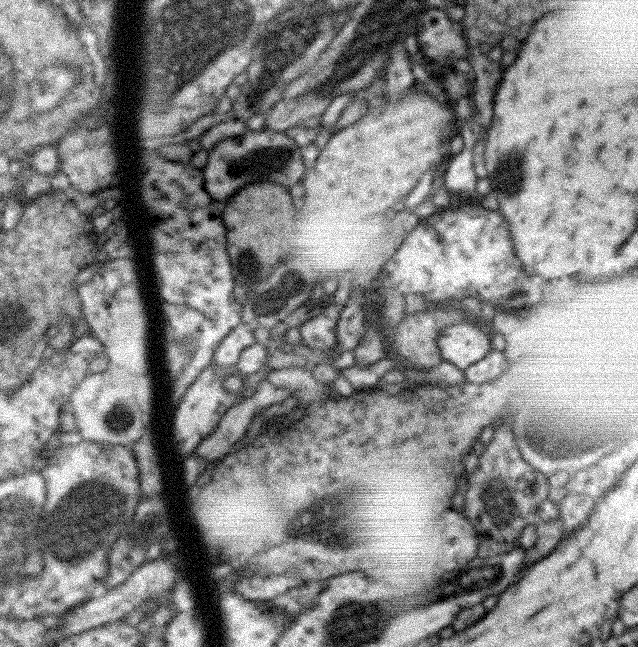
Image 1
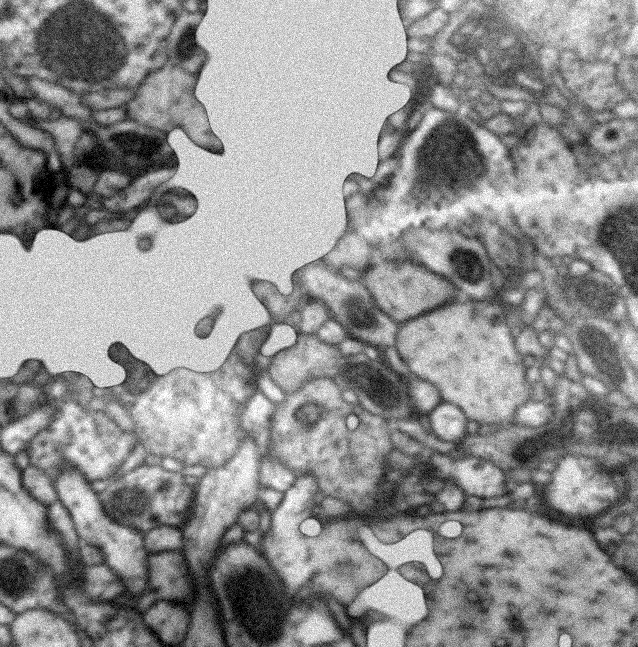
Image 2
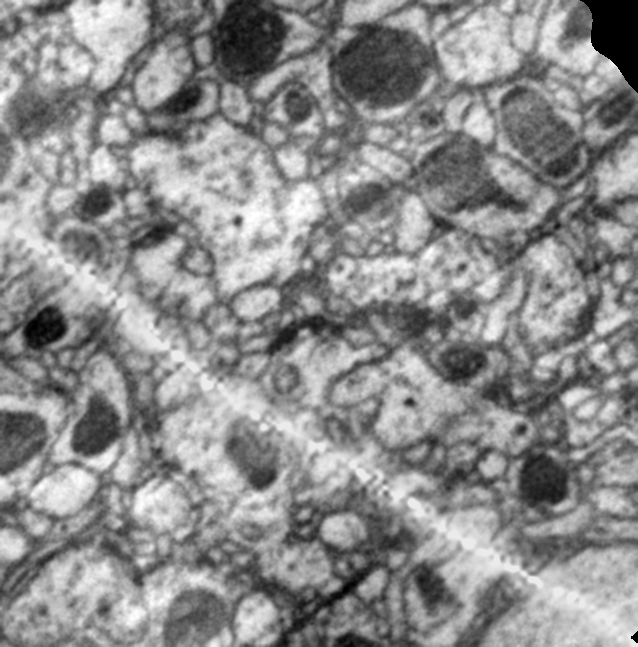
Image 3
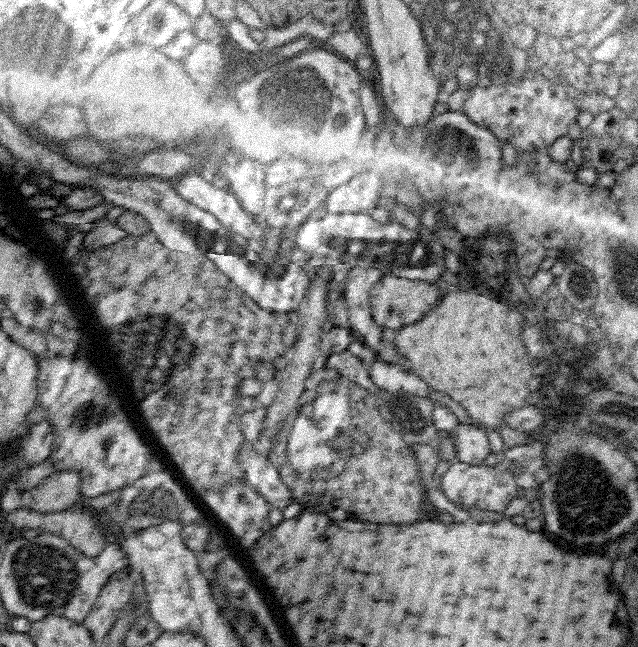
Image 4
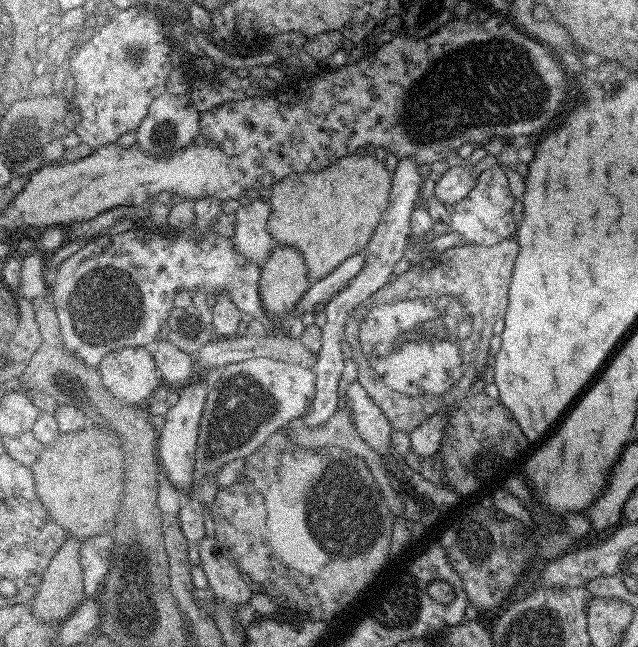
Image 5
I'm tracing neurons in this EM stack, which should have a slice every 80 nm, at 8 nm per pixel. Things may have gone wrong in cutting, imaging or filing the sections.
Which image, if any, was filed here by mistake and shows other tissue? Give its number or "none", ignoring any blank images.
3

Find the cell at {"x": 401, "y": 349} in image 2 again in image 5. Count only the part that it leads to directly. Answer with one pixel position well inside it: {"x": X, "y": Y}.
{"x": 326, "y": 216}

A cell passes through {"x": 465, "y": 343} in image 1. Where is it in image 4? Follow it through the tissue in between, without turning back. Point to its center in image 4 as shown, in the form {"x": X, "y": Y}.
{"x": 489, "y": 602}

